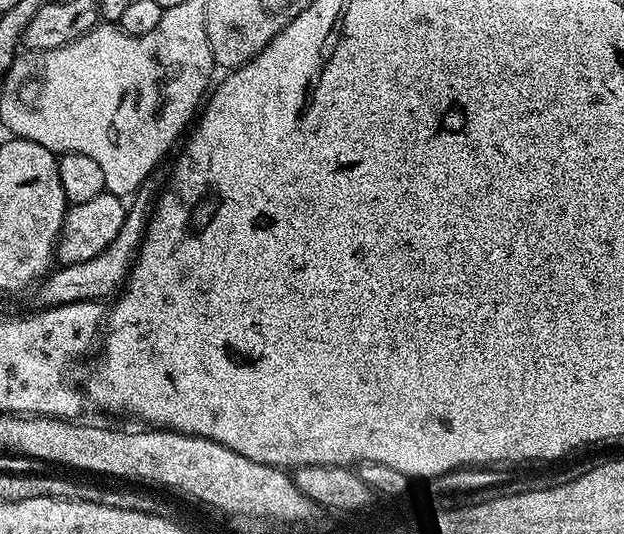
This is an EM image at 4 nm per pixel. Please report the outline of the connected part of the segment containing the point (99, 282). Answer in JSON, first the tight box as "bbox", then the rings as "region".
{"bbox":[38,187,152,306],"region":[[[146,187],[139,189],[133,200],[129,202],[124,227],[120,227],[120,235],[116,235],[116,239],[112,239],[110,248],[100,251],[100,255],[96,255],[84,263],[62,265],[45,274],[44,280],[41,282],[43,285],[38,289],[38,297],[42,300],[43,306],[67,305],[77,301],[98,301],[106,296],[109,298],[115,292],[113,289],[117,285],[119,288],[123,284],[144,236],[146,222],[149,221],[152,212],[152,193],[150,197],[148,190],[149,188]]]}

